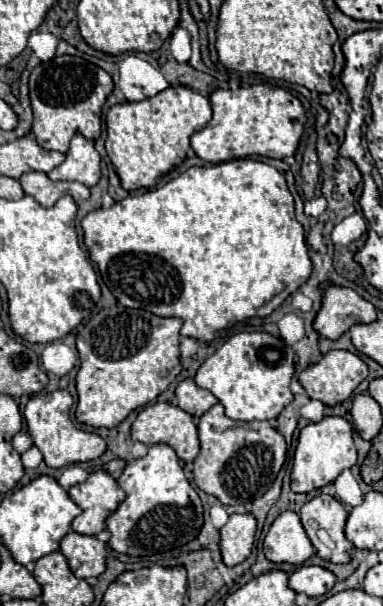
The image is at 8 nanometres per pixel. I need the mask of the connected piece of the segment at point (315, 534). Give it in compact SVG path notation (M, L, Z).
M318 494L302 506L302 526L320 558L334 564L350 562L354 546L344 536L346 518L344 504L330 494Z

